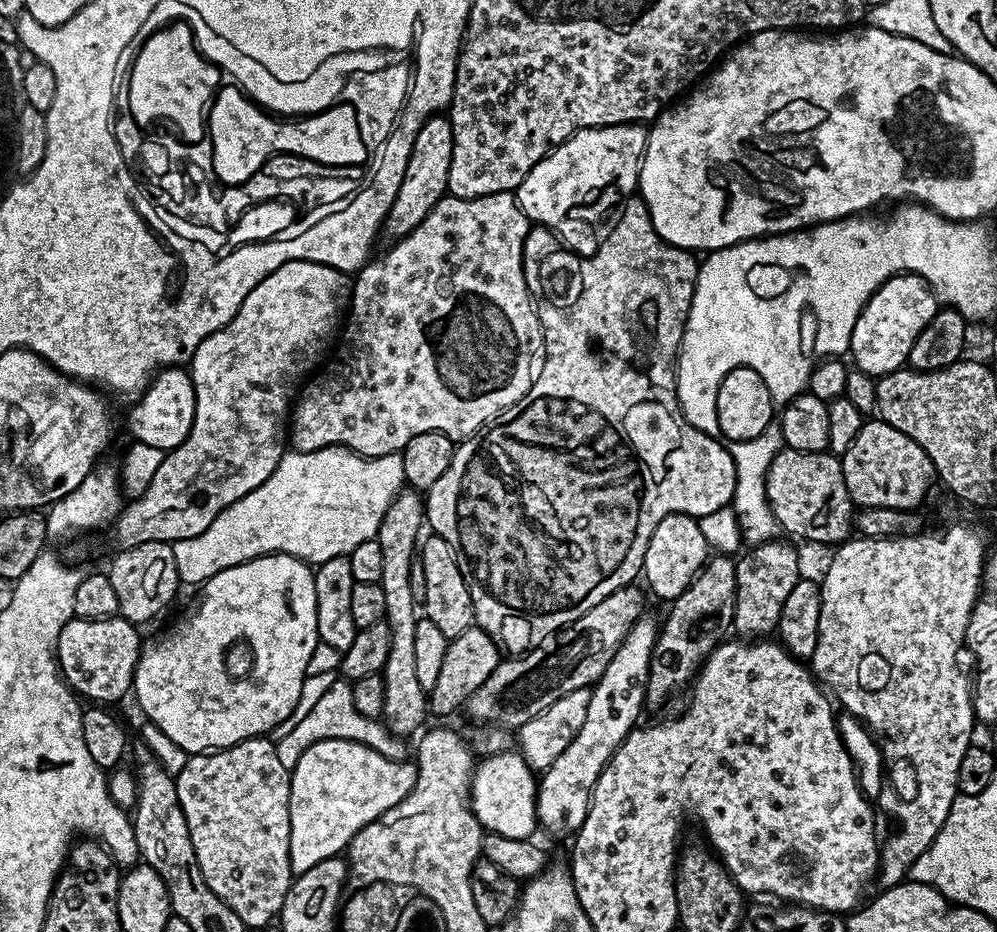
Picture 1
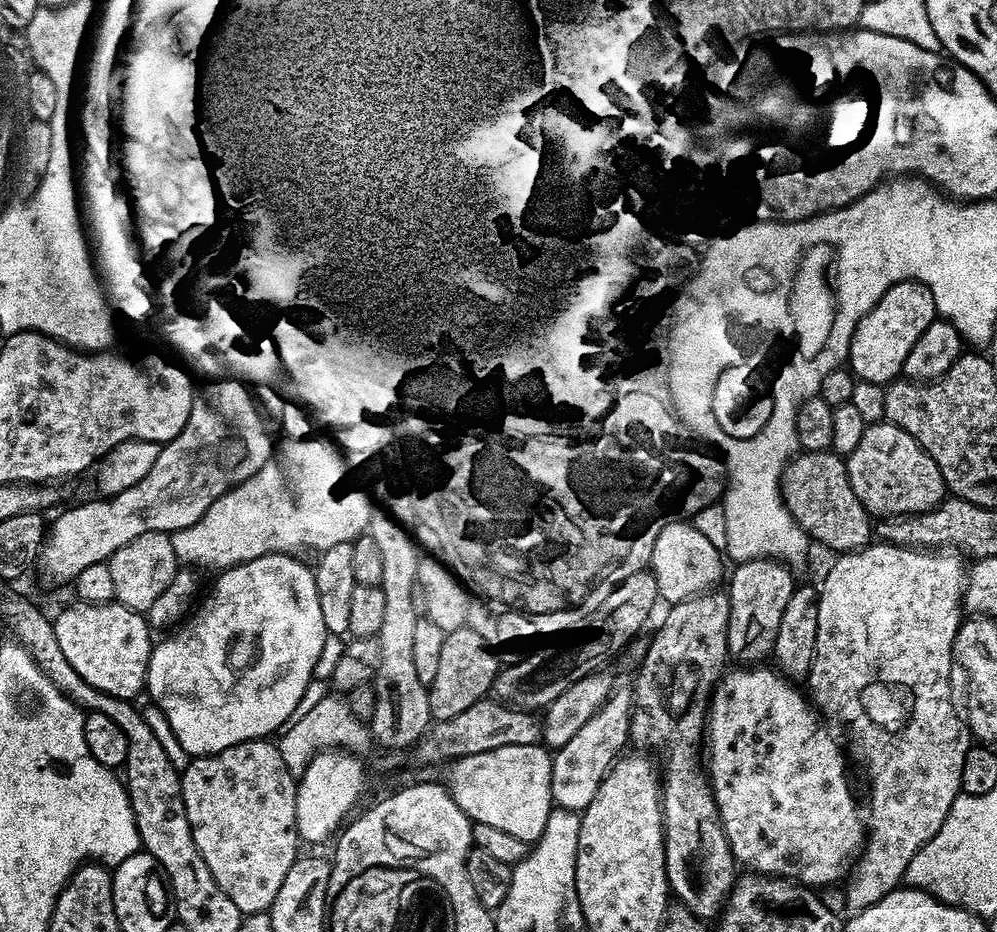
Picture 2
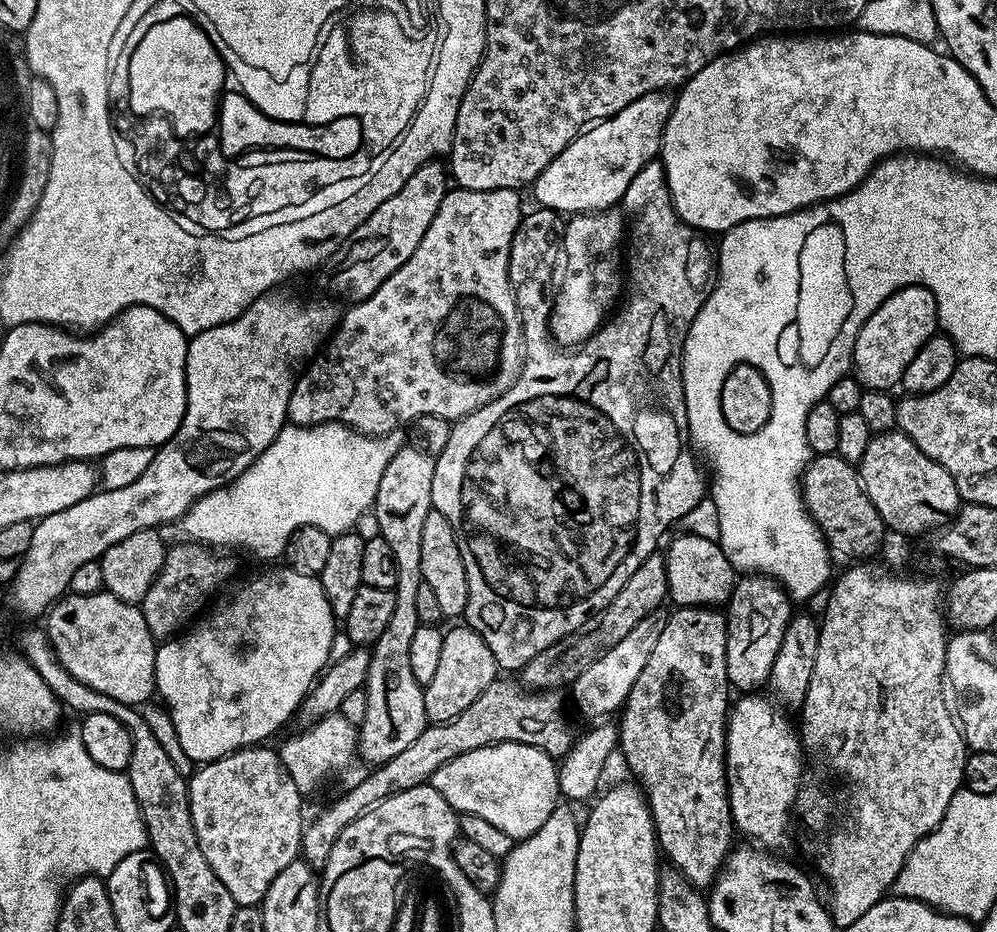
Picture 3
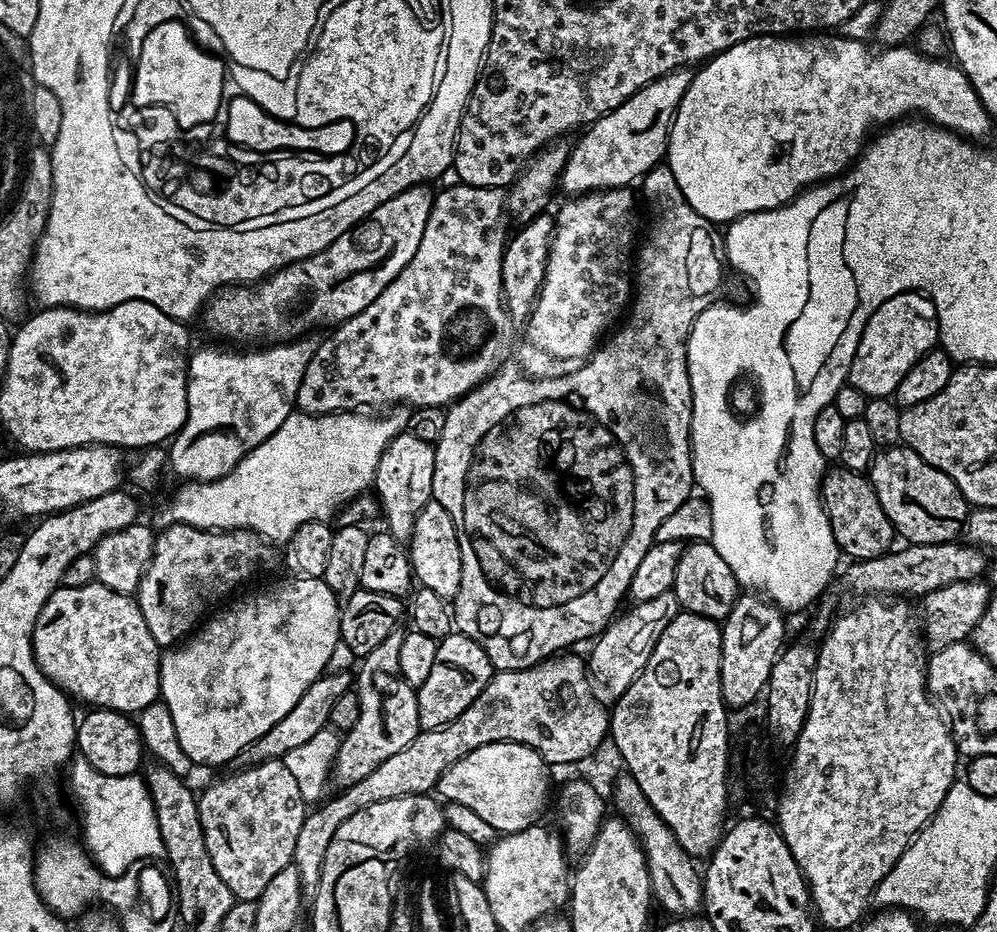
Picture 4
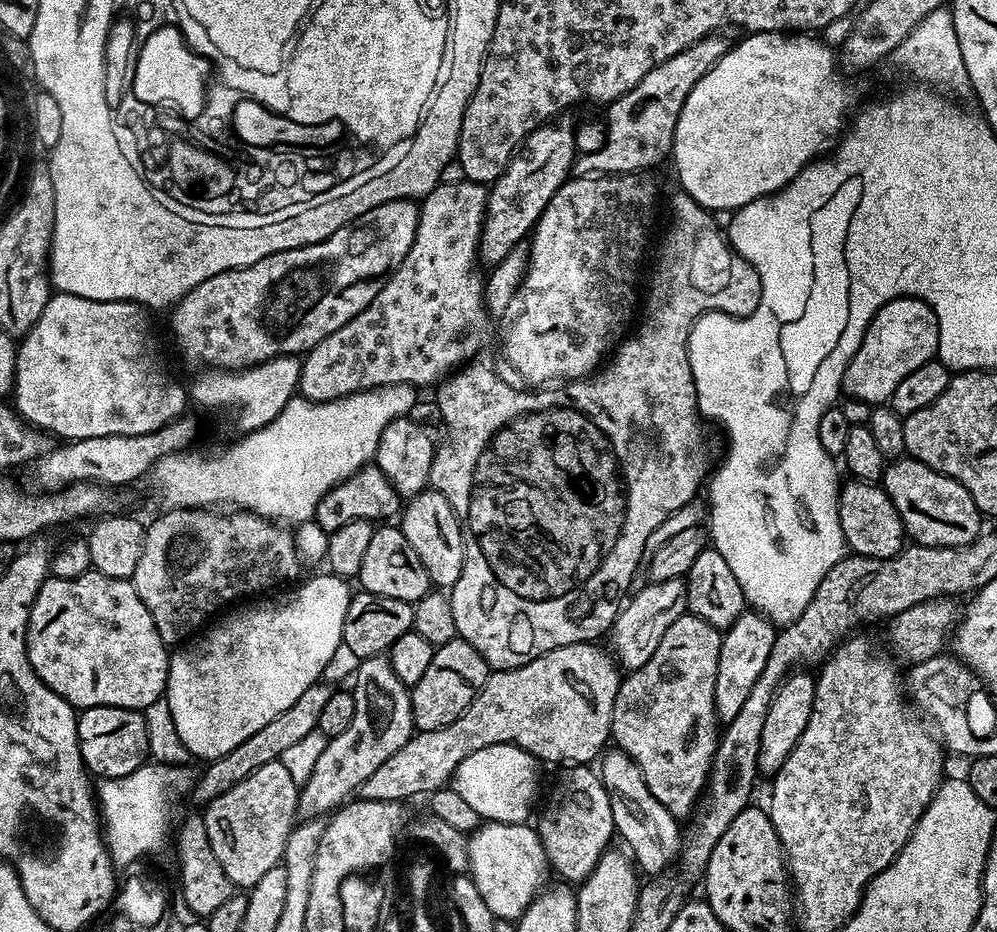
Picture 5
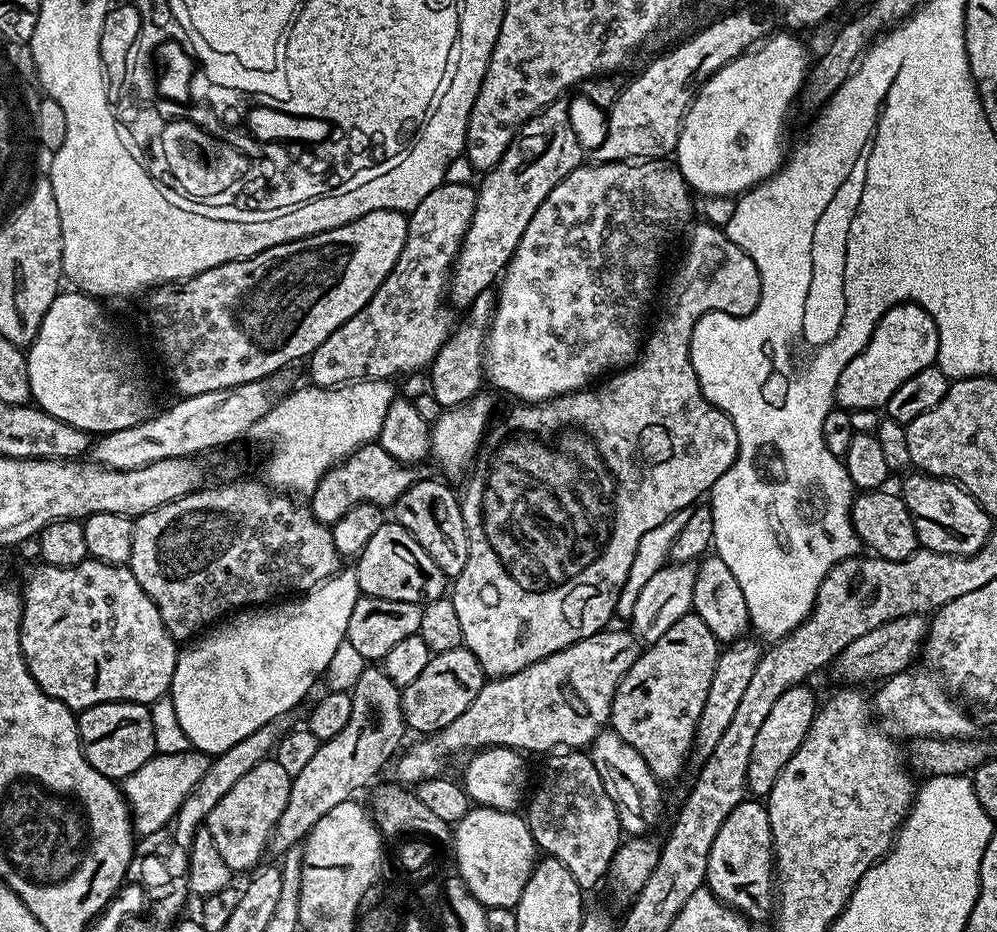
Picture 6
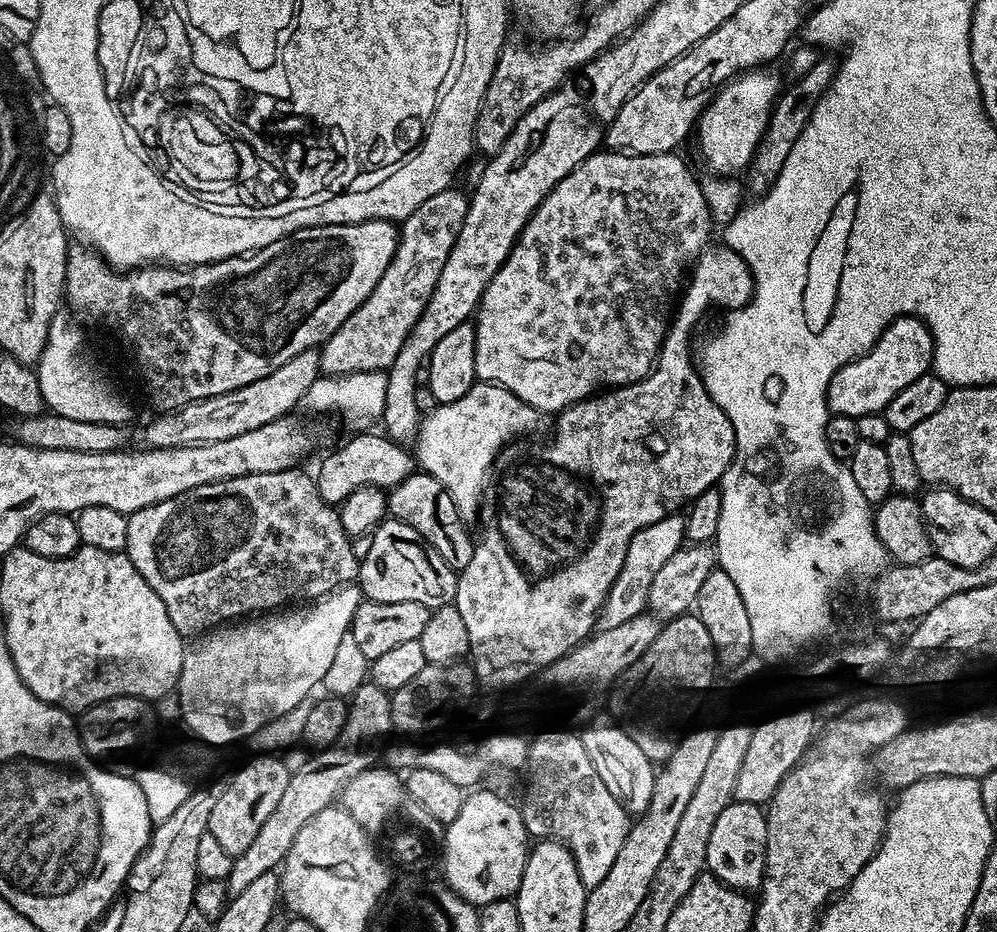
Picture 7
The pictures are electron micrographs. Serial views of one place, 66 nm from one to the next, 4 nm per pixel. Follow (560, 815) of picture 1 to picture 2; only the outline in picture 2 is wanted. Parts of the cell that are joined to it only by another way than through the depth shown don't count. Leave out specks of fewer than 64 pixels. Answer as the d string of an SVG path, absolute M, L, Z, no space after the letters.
M617 687L610 699L566 742L566 746L555 749L552 756L552 802L557 809L583 813L594 802L598 786L602 786L605 776L612 769L618 757L625 751L624 743L629 743L630 722L632 721L632 693L626 687Z

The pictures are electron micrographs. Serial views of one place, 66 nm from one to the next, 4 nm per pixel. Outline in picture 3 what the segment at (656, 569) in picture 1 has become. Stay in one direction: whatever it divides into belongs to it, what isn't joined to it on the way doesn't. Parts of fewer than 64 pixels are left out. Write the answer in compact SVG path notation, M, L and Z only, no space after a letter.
M679 534L672 540L668 552L663 553L668 579L668 594L673 605L682 608L711 608L727 605L738 579L719 543L707 538Z

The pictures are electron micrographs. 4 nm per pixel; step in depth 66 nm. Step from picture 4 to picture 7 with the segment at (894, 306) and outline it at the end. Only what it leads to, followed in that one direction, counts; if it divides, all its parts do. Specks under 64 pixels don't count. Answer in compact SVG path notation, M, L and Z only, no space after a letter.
M899 316L894 323L886 326L886 330L880 337L876 339L876 344L868 352L863 352L856 360L851 360L846 366L842 366L830 378L830 386L828 387L828 411L834 416L865 416L866 414L874 414L875 412L883 413L884 408L890 402L890 398L894 398L894 394L898 394L898 390L906 390L906 386L910 386L910 382L914 382L914 378L922 378L929 369L932 368L932 331L916 316Z

